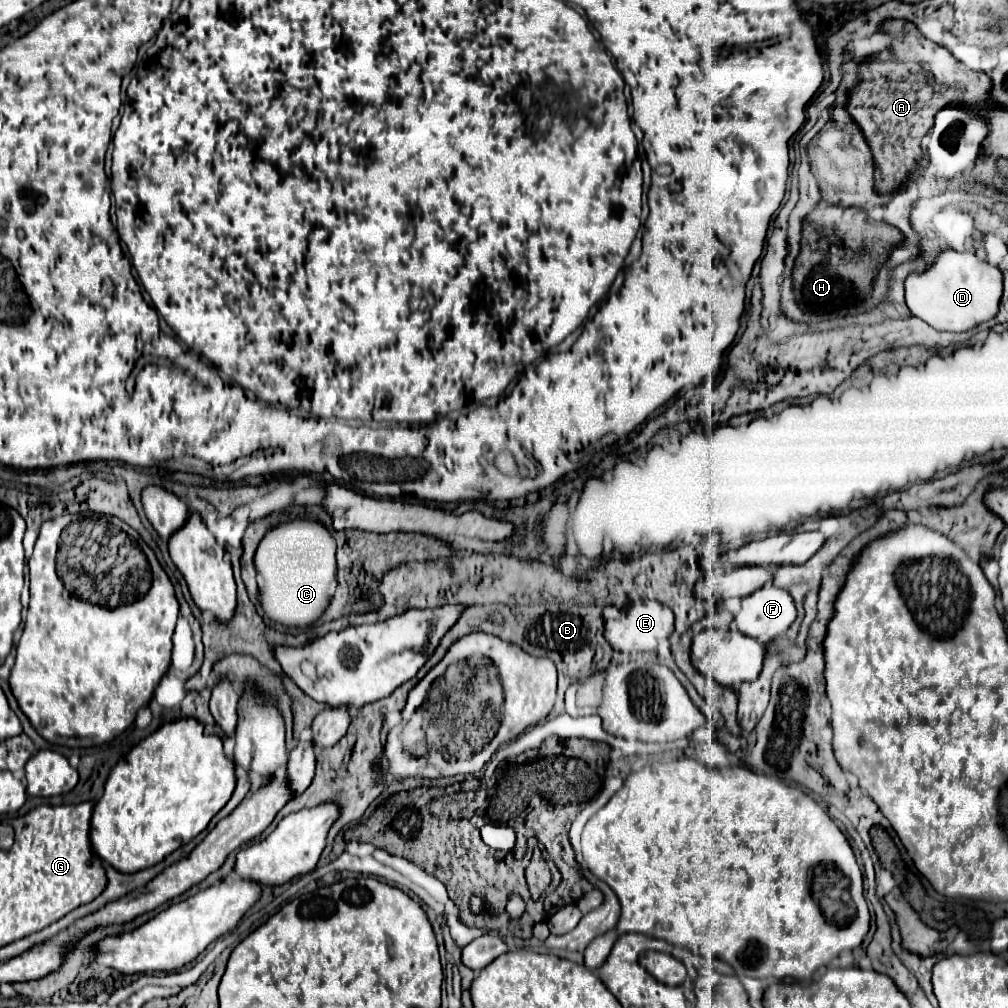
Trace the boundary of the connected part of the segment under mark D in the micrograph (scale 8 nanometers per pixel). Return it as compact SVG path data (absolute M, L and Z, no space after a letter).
M955 250L941 252L927 272L909 274L905 280L905 300L909 310L917 318L925 320L931 328L945 332L967 332L991 320L999 310L1001 290L999 268L981 262L973 252Z

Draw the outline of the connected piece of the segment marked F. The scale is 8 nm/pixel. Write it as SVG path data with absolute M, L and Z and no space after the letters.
M767 584L757 592L749 594L741 602L741 610L735 614L737 628L761 642L771 642L787 632L797 620L797 608L793 596Z

